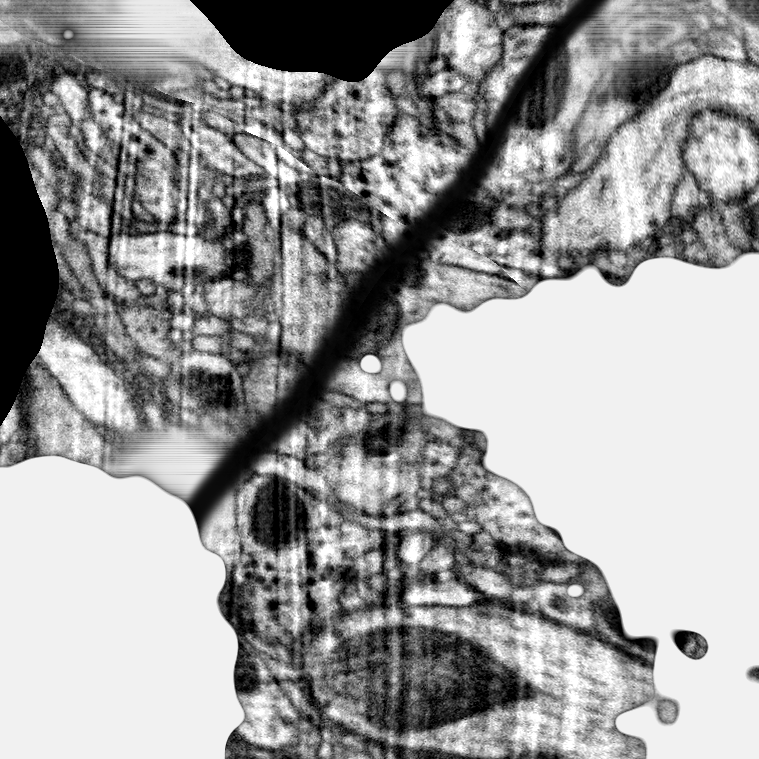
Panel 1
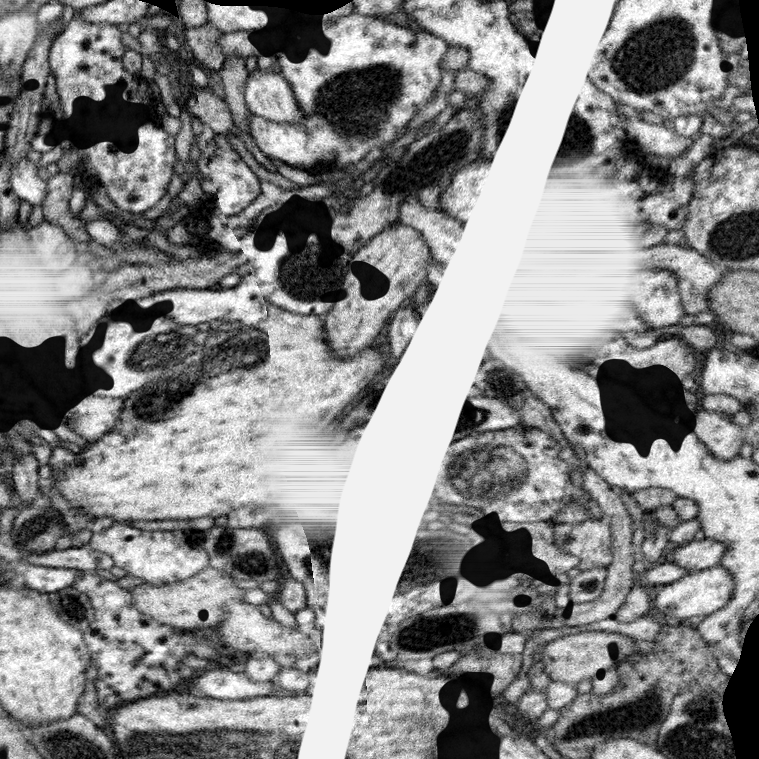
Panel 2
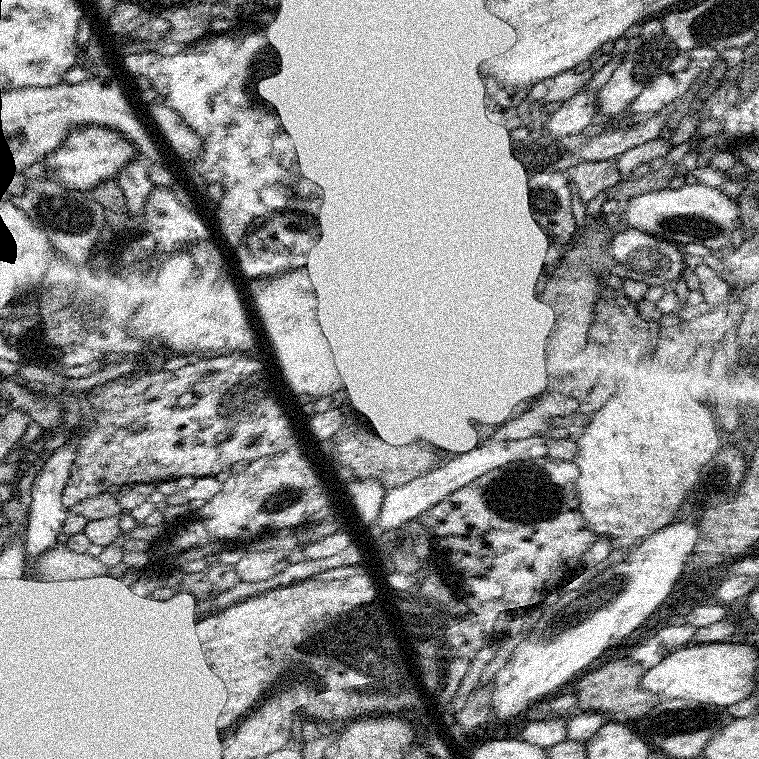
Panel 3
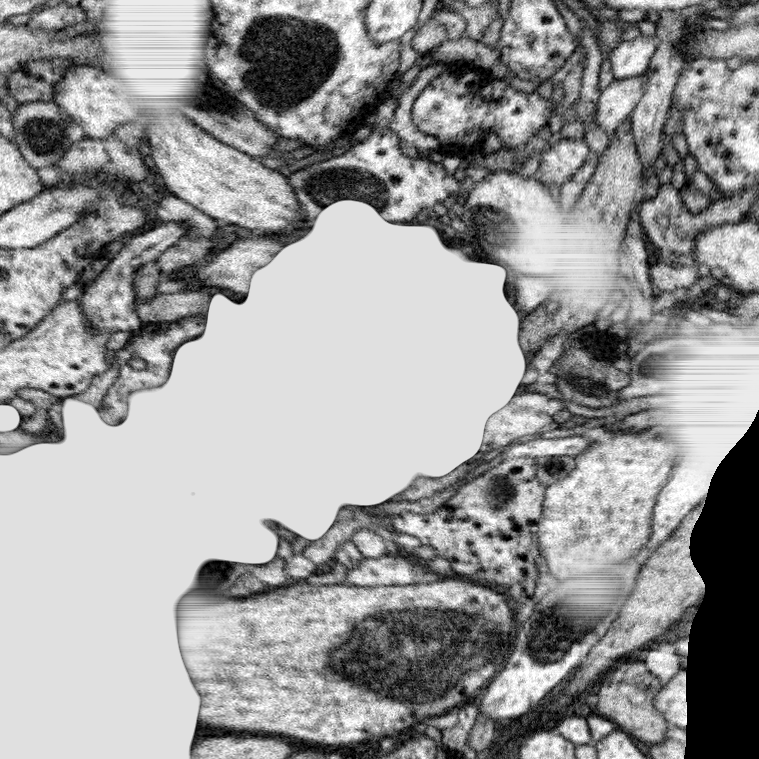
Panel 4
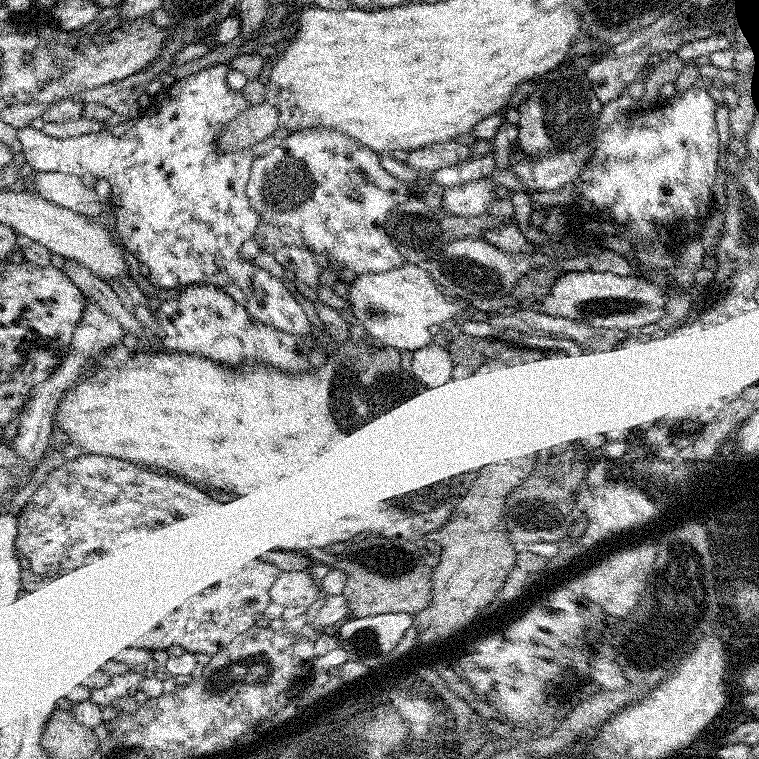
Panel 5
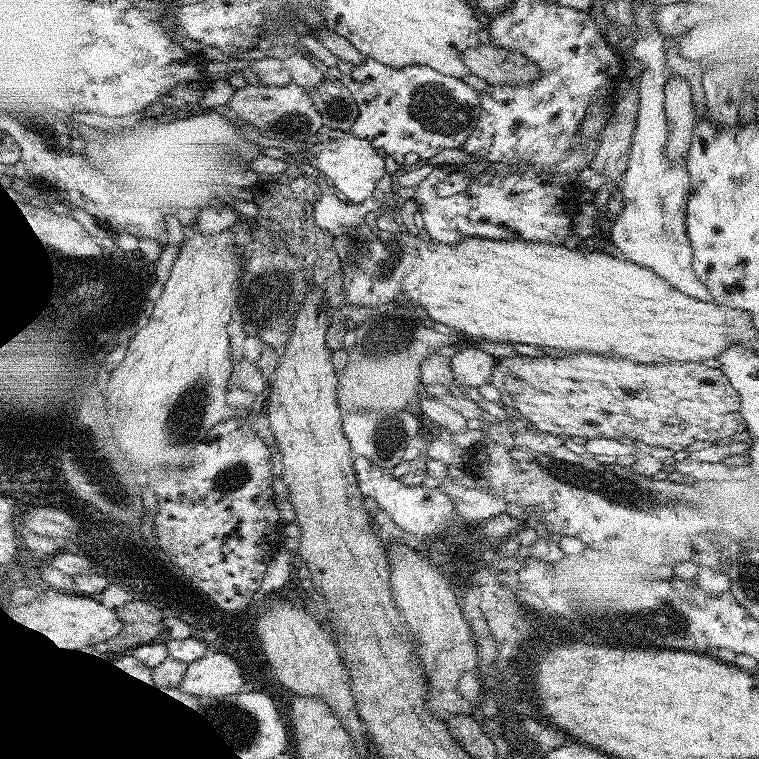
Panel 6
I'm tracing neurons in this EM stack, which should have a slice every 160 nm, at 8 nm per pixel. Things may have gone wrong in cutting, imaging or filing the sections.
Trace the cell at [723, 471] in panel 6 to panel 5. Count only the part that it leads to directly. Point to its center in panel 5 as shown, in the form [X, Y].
[117, 686]

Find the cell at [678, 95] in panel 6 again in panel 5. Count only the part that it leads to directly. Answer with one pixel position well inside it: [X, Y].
[101, 293]

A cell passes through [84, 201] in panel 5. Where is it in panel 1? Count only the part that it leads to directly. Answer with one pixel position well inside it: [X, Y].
[620, 91]

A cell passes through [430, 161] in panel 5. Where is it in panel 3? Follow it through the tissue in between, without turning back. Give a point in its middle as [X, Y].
[566, 85]

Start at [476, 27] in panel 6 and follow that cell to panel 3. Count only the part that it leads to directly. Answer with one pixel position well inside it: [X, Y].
[533, 22]

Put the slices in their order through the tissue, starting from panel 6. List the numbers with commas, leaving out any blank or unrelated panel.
6, 5, 3, 1, 4, 2

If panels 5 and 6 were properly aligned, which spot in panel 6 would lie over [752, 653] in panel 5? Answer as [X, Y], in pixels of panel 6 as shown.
[32, 497]

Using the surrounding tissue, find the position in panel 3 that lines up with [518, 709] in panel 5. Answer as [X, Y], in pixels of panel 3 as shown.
[468, 661]

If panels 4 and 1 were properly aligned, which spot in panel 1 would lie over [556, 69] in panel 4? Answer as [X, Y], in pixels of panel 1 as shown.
[318, 143]

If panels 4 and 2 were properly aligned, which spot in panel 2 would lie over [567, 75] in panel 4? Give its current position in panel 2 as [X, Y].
[104, 212]

